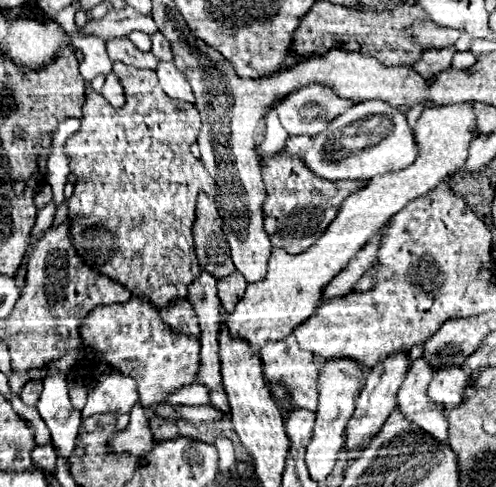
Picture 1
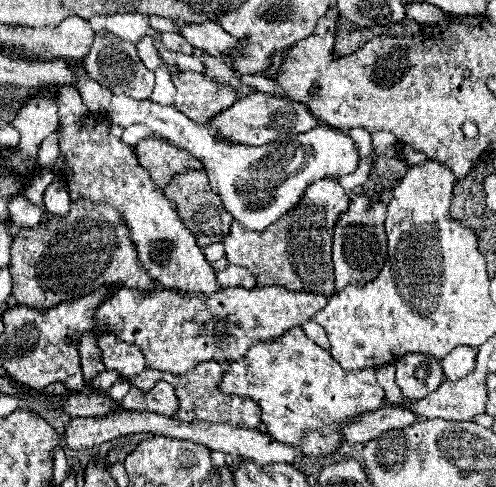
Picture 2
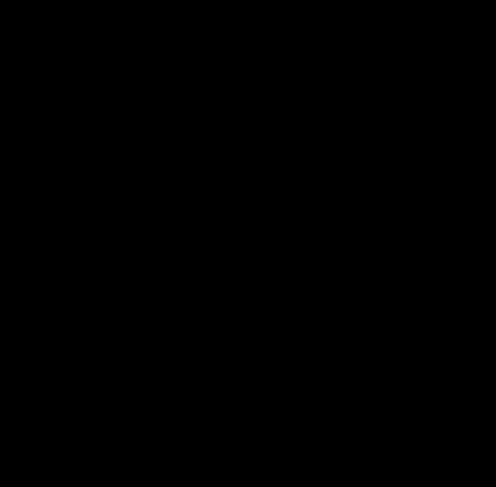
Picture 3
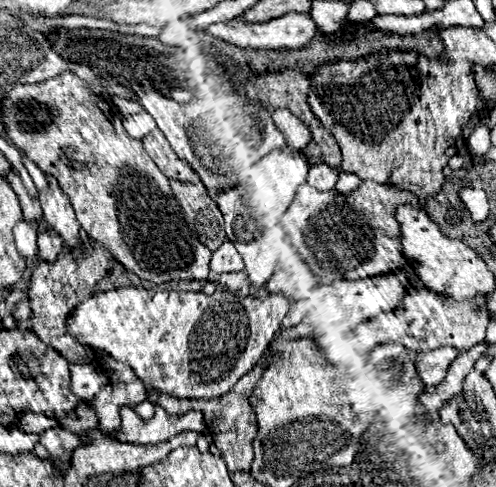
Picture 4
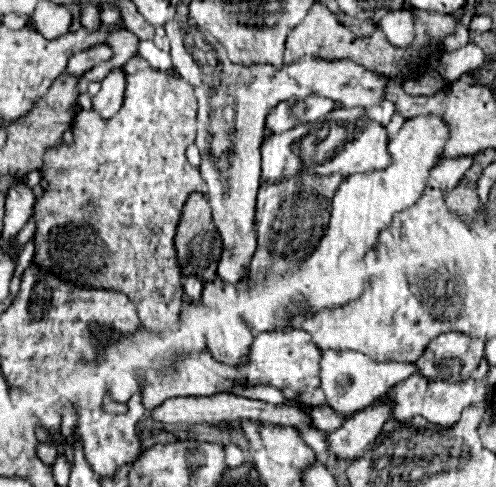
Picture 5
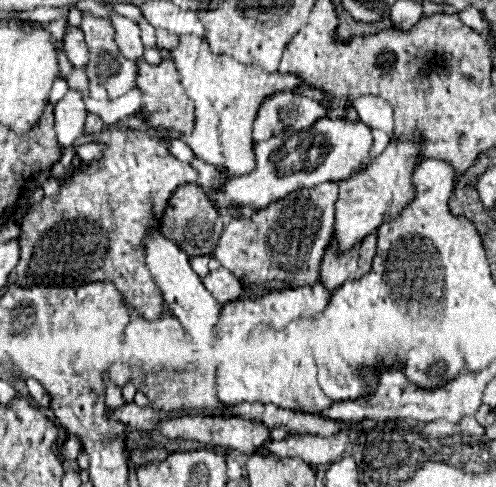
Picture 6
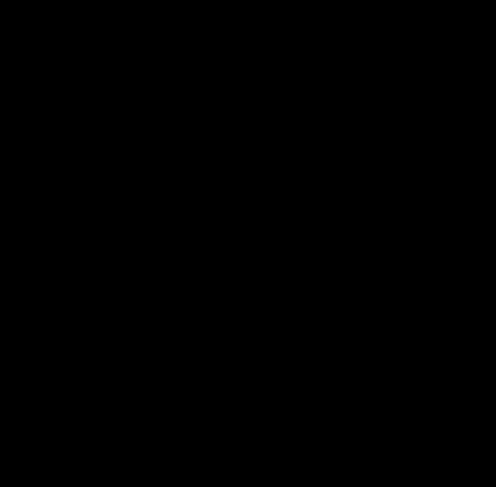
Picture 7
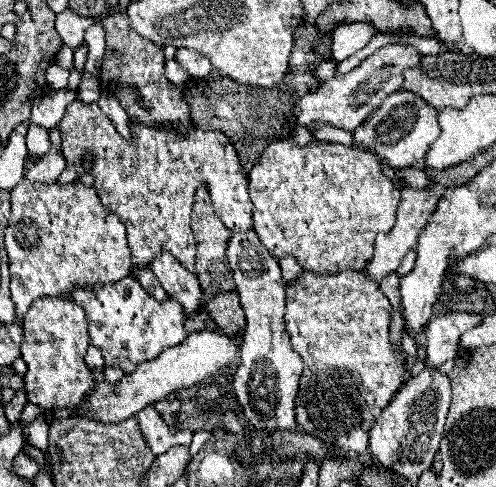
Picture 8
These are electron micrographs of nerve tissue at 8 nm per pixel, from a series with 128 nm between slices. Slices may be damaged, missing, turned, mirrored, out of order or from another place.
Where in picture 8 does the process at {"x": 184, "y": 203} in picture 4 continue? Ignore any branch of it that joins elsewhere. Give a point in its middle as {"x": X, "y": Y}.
{"x": 215, "y": 276}

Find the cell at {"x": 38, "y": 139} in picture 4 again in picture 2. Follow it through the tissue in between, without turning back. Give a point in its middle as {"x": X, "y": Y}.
{"x": 100, "y": 167}

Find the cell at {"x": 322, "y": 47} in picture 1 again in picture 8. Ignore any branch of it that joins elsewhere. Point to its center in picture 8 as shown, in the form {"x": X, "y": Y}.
{"x": 368, "y": 4}

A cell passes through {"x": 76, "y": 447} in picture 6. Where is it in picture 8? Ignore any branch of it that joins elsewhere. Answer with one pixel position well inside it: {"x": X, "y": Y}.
{"x": 24, "y": 467}

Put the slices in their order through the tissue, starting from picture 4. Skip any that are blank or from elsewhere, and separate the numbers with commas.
4, 2, 6, 5, 1, 8

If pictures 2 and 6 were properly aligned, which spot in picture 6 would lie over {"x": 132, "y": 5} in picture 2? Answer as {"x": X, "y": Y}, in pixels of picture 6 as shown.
{"x": 123, "y": 0}

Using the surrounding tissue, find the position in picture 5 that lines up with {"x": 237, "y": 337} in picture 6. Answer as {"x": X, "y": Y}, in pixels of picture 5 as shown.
{"x": 249, "y": 333}

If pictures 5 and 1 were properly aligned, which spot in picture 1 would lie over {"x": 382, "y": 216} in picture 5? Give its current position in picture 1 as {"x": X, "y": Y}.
{"x": 389, "y": 213}

